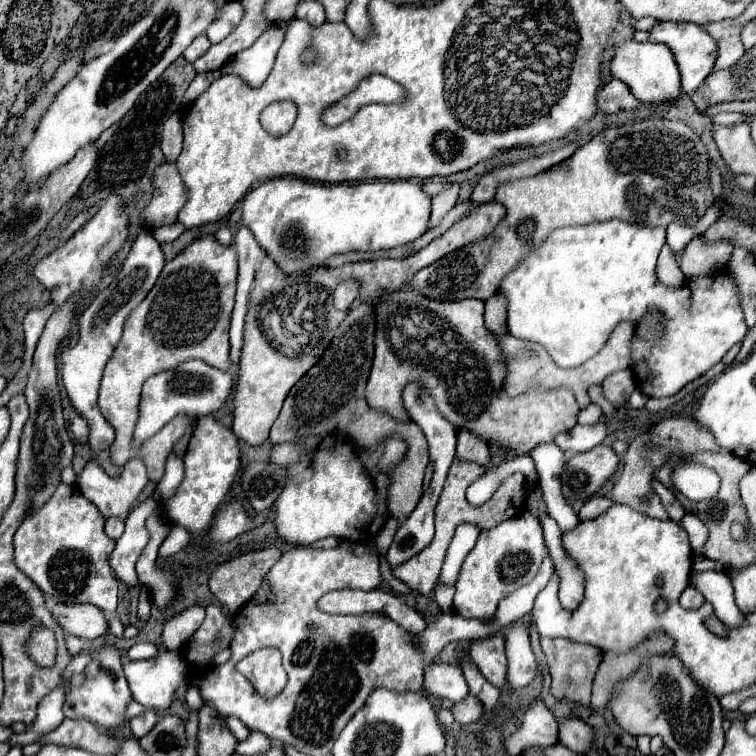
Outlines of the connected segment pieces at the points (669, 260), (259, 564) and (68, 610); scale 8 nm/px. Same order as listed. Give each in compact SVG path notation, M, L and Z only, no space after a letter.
M668 245L662 247L662 253L658 257L658 267L656 267L656 275L664 285L682 285L684 283L684 275L682 269L678 265L676 255L672 253L672 249Z
M276 547L244 553L220 565L210 577L210 591L230 613L238 613L260 589L264 575L280 559Z
M58 603L52 607L52 615L66 633L76 637L96 639L108 631L108 621L104 613L98 611L98 607L94 605Z

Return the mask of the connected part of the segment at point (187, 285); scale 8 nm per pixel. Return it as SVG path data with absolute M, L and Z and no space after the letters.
M201 236L174 259L166 261L150 295L126 319L124 335L104 369L98 399L102 415L116 429L116 441L110 449L114 465L124 465L126 459L140 455L148 467L148 479L152 483L162 479L166 457L174 449L174 443L186 433L190 417L174 417L146 445L134 447L130 439L138 419L142 383L148 377L172 369L188 359L200 359L208 365L214 365L216 369L230 367L228 329L234 307L236 275L238 257L234 247L222 245L212 237Z

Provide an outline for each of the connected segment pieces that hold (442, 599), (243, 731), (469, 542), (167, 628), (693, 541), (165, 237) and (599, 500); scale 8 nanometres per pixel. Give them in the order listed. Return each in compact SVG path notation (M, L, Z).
M438 581L434 587L434 599L444 613L448 613L452 609L452 597L454 597L454 587L452 585L440 585L440 581Z
M226 717L226 725L230 727L230 731L234 733L236 739L246 739L246 735L250 733L250 729L236 717Z
M462 523L456 533L454 533L454 539L450 543L450 549L448 549L448 555L446 555L446 561L444 561L444 569L442 569L442 575L440 579L444 583L454 583L456 581L456 575L460 571L460 565L464 561L464 557L468 555L468 551L476 545L476 539L478 539L478 533L480 529L472 523Z
M193 606L166 622L162 631L165 648L170 651L180 650L200 627L205 615L204 607Z
M684 515L684 519L680 521L680 525L688 531L688 535L690 535L690 545L692 545L692 549L694 549L694 553L698 553L700 549L702 549L702 545L706 543L706 539L708 539L708 529L706 529L706 525L698 519L698 517L694 517L694 515Z
M172 223L172 225L168 225L168 227L158 227L158 229L154 229L152 233L154 233L156 241L166 243L166 241L178 239L178 237L184 233L184 225L182 225L182 223Z
M594 495L594 497L590 497L590 499L582 505L582 509L580 509L580 519L582 519L582 521L584 521L584 519L594 519L594 517L598 517L600 513L604 513L610 505L612 505L612 499Z

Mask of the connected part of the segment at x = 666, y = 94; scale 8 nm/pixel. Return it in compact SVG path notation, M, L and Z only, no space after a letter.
M626 39L624 43L616 45L614 57L610 61L610 77L620 79L628 85L632 95L640 101L648 103L660 103L676 99L680 93L680 75L674 63L674 57L670 55L670 49L662 43L638 43L632 39Z

